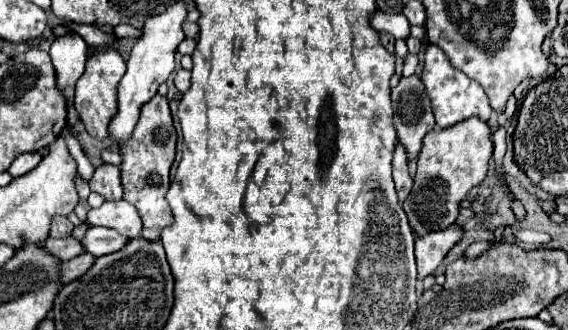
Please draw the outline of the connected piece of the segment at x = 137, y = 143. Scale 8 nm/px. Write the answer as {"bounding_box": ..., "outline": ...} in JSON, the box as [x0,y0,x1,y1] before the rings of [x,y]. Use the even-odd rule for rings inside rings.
{"bounding_box":[120,95,176,241],"outline":[[[156,95],[146,105],[142,105],[140,121],[134,129],[132,139],[120,149],[122,161],[122,187],[124,199],[138,209],[142,219],[142,235],[148,241],[158,241],[164,227],[172,225],[172,211],[166,201],[166,193],[170,187],[170,167],[176,155],[176,131],[172,125],[172,115],[168,107],[168,99]]]}

